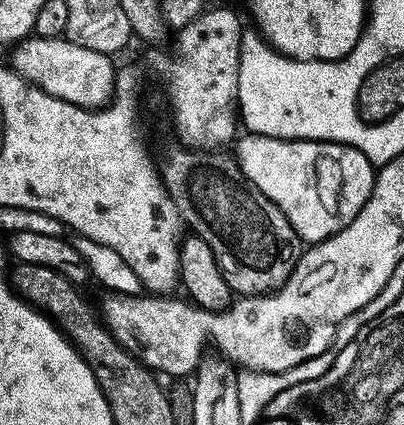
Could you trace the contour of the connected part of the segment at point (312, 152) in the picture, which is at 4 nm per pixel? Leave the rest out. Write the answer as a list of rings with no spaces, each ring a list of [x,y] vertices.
[[[247,133],[234,144],[233,155],[239,160],[239,168],[248,181],[258,191],[265,193],[265,197],[269,197],[269,201],[273,201],[273,205],[277,205],[281,213],[285,213],[289,225],[293,225],[295,232],[307,245],[324,243],[329,237],[341,233],[341,229],[348,227],[357,213],[365,209],[375,188],[377,169],[369,161],[369,157],[344,143],[292,141]]]

